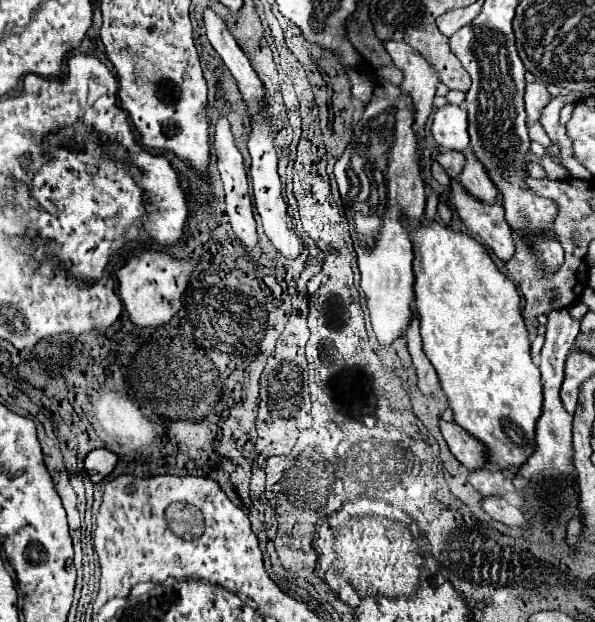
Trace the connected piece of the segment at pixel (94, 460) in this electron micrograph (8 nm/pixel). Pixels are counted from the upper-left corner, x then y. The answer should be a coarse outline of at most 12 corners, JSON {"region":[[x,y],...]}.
{"region":[[98,448],[84,458],[90,480],[102,482],[116,466],[116,454]]}

